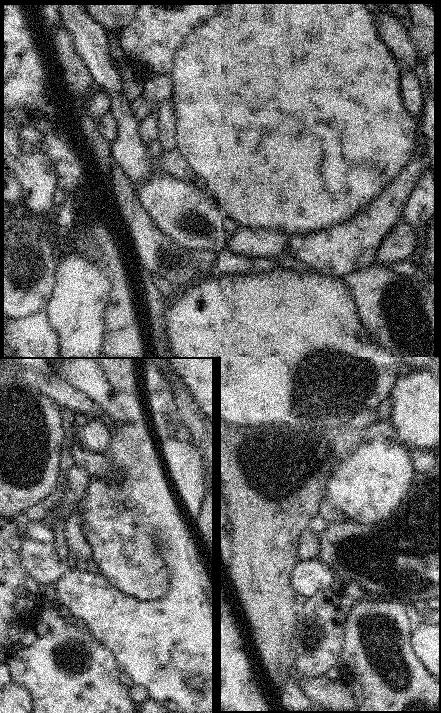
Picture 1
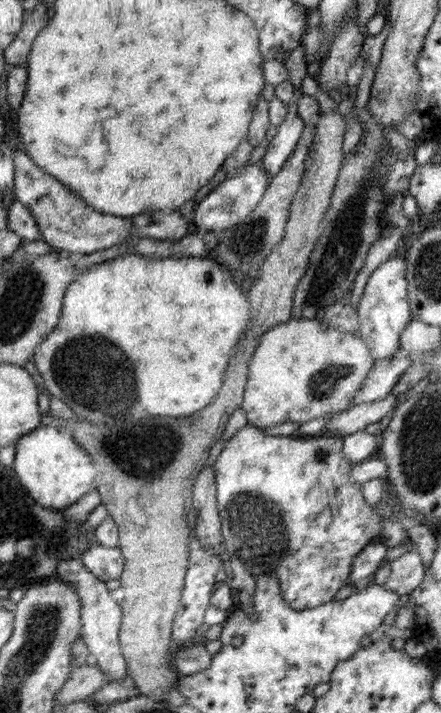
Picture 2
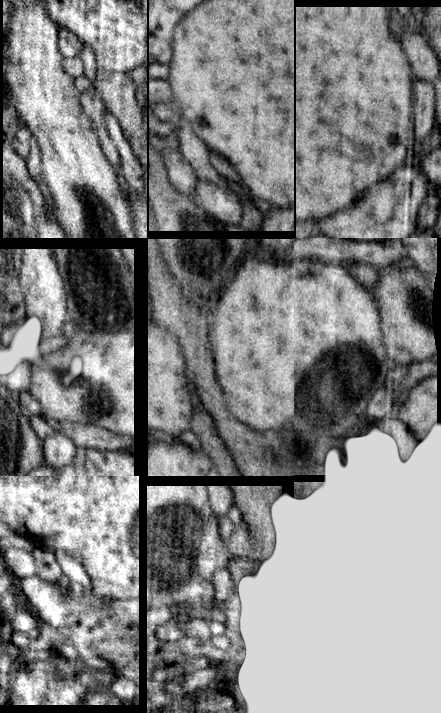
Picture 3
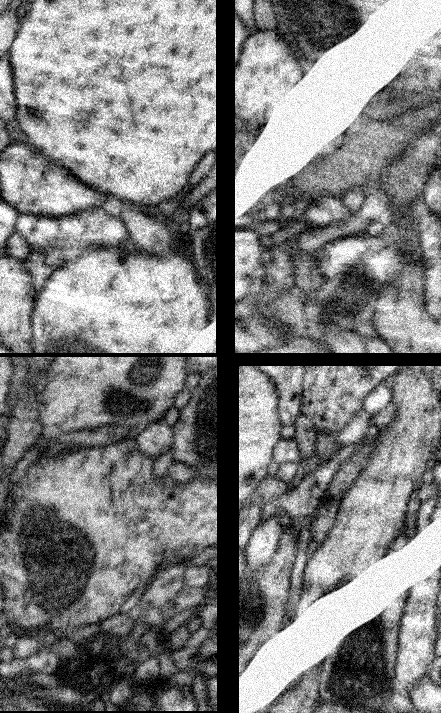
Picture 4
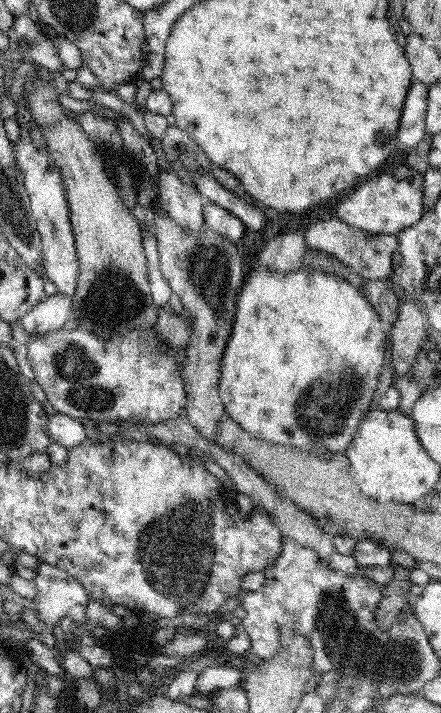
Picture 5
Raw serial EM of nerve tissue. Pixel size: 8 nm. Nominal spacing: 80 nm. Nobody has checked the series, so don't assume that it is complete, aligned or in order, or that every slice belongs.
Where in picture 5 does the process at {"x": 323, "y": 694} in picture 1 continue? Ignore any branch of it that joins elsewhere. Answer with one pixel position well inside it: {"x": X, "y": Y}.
{"x": 411, "y": 712}

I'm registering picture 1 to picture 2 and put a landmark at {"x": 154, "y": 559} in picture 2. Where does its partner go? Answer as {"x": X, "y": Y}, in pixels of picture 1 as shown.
{"x": 264, "y": 573}

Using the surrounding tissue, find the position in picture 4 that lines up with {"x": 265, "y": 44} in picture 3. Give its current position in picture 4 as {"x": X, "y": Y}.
{"x": 167, "y": 41}

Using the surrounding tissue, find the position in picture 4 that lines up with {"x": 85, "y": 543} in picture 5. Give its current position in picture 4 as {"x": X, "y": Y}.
{"x": 139, "y": 550}

